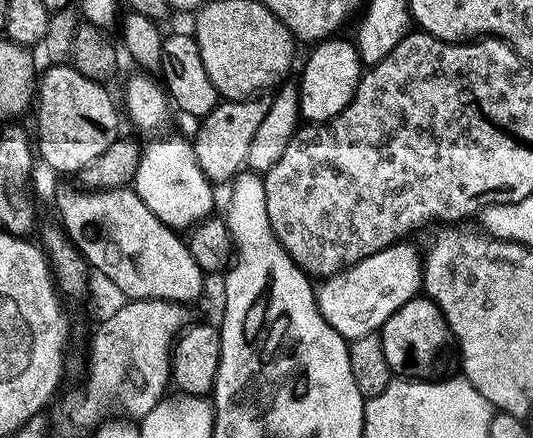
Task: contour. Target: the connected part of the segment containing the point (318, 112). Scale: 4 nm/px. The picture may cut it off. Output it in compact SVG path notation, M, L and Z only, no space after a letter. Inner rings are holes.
M323 39L313 46L314 49L306 57L306 66L302 69L300 92L298 94L298 112L306 123L328 123L352 99L358 81L364 72L362 56L358 54L358 46L353 40L334 41Z

